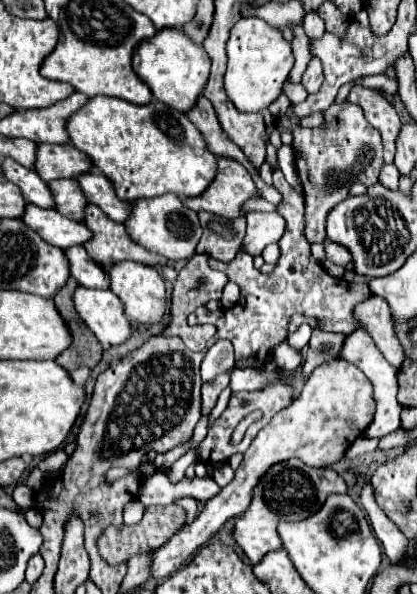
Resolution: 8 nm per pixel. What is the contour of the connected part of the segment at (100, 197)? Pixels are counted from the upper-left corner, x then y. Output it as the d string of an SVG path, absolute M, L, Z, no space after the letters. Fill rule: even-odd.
M81 175L77 177L85 197L89 203L101 207L105 211L105 215L109 215L113 221L117 223L125 223L129 213L131 213L131 203L125 203L121 201L117 195L115 195L115 189L113 189L113 183L105 177L105 175Z

